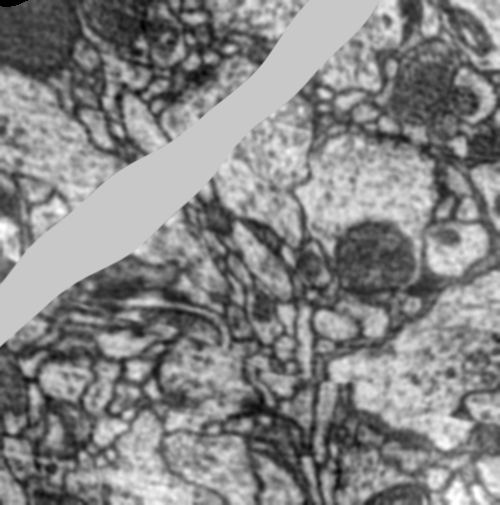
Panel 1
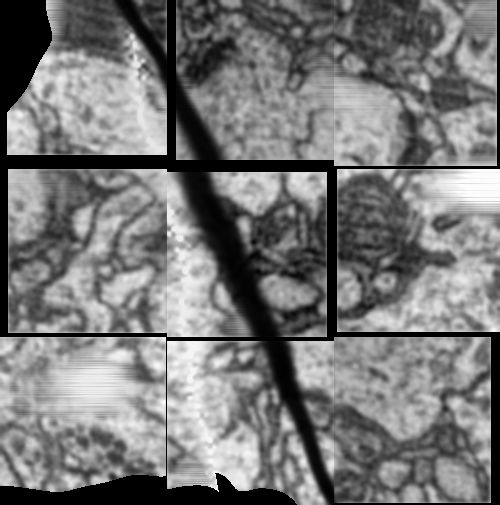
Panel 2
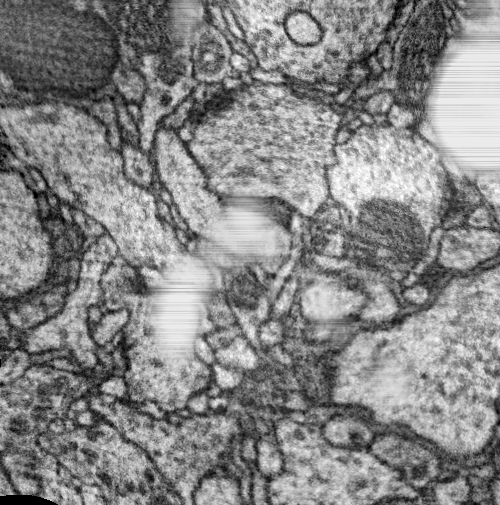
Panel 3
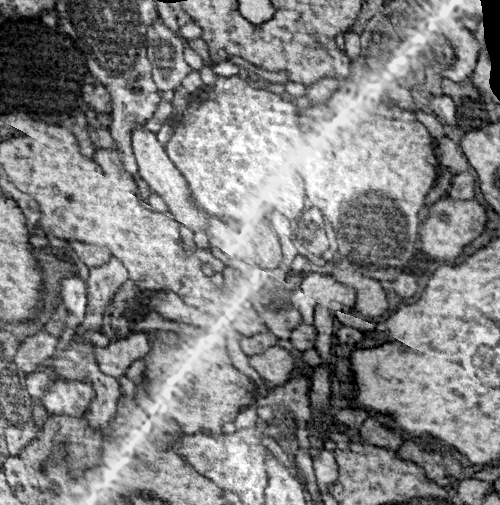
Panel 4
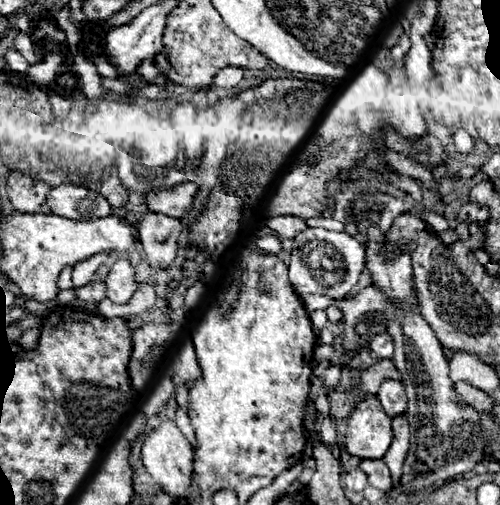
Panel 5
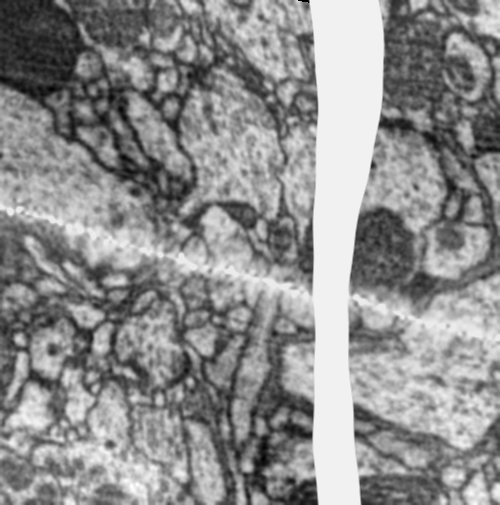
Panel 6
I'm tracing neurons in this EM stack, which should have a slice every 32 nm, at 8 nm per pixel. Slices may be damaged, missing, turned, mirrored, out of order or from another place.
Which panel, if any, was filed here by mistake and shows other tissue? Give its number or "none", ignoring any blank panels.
5

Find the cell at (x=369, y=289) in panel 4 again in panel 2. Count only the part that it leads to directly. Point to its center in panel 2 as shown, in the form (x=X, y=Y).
(x=346, y=295)

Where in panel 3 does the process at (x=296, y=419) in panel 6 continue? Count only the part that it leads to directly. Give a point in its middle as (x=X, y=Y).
(x=342, y=431)

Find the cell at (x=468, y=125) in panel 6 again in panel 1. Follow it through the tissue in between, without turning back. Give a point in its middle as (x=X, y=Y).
(x=458, y=144)

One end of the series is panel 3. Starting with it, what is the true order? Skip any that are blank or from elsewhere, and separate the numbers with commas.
3, 2, 4, 1, 6

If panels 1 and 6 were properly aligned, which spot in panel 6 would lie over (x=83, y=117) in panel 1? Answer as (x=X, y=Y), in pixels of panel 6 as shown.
(x=84, y=139)

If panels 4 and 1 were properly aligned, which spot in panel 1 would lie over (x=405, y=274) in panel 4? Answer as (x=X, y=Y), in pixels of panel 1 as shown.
(x=411, y=296)

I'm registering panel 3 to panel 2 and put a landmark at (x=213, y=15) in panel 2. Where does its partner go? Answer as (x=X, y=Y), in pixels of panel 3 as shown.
(x=249, y=85)

